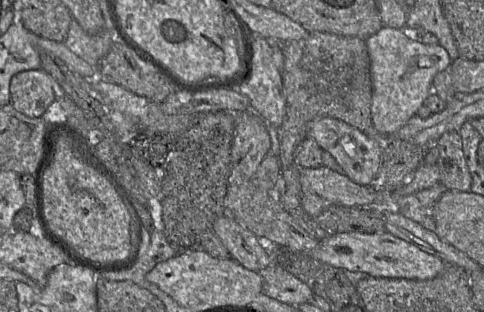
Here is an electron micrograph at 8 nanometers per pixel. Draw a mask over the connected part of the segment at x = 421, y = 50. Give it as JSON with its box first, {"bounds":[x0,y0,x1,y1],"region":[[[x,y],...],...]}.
{"bounds":[365,26,451,137],"region":[[[383,26],[375,34],[365,40],[372,79],[371,119],[375,130],[385,136],[392,137],[404,126],[407,121],[417,114],[419,107],[425,102],[432,92],[432,81],[439,72],[446,71],[451,60],[446,49],[438,44],[423,44],[410,34],[405,34],[400,29]]]}

